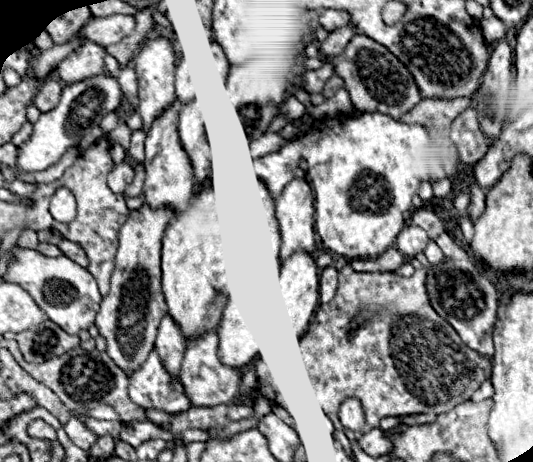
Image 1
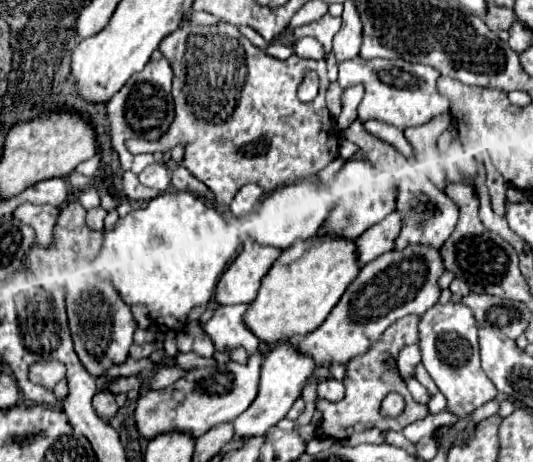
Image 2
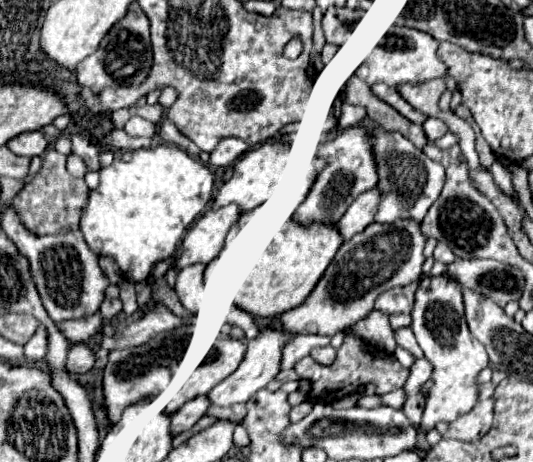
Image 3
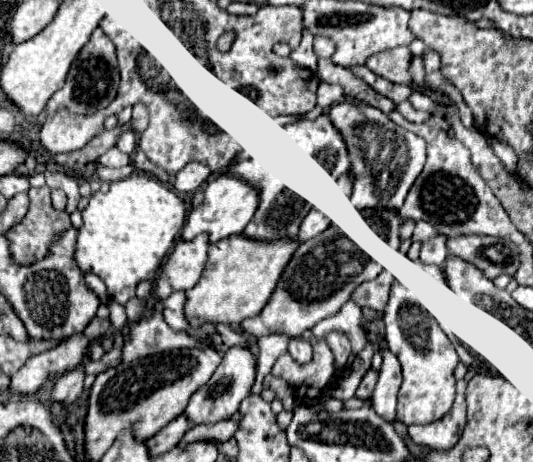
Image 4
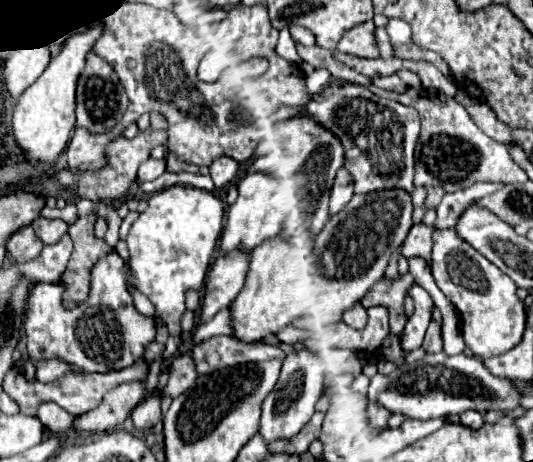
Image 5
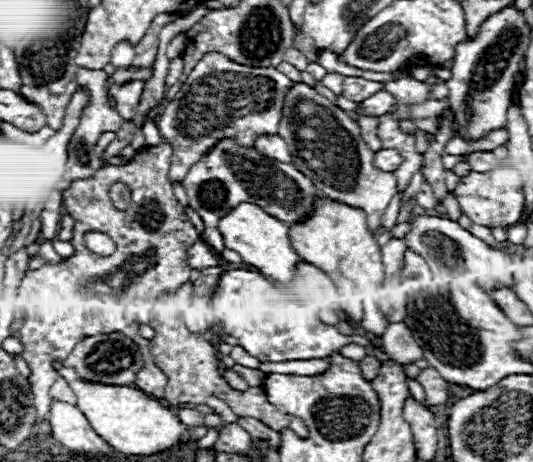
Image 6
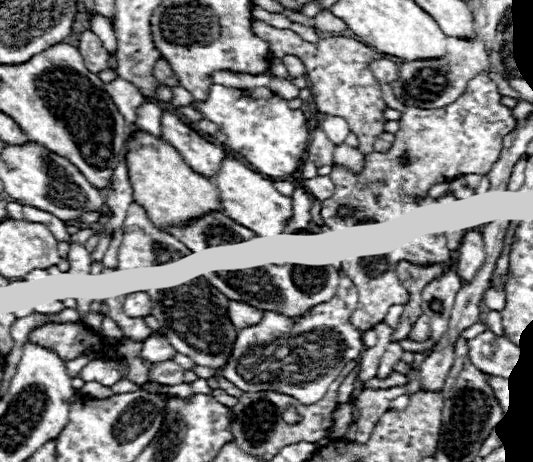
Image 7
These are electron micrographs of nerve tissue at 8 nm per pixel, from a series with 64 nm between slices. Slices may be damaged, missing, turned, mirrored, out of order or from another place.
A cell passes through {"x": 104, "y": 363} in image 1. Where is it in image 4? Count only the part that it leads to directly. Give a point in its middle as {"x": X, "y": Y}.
{"x": 449, "y": 193}

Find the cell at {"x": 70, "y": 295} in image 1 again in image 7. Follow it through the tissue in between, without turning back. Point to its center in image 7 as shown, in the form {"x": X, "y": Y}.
{"x": 112, "y": 432}

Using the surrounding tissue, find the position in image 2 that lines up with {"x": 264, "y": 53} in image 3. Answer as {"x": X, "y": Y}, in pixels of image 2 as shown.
{"x": 279, "y": 99}

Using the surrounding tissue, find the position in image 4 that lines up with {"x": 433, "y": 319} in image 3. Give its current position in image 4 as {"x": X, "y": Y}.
{"x": 404, "y": 314}

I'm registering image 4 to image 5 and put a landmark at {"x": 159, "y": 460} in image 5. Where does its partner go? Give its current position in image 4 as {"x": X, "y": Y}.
{"x": 68, "y": 436}

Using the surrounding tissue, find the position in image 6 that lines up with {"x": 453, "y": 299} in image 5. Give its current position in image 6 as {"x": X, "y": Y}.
{"x": 400, "y": 62}

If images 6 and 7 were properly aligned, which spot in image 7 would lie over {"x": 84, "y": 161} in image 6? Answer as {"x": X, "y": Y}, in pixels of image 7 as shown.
{"x": 437, "y": 306}

